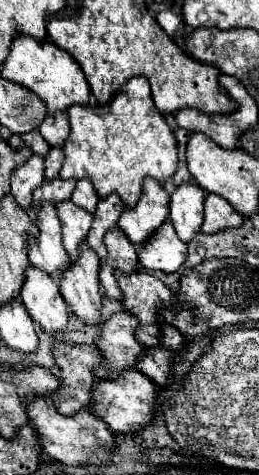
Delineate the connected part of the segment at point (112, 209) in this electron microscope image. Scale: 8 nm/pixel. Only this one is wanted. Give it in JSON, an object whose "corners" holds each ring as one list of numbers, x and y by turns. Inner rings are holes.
{"corners":[[109,195,99,201,97,211,95,211,95,221,91,227,91,233,87,235,87,245,99,255,99,259,107,259,107,247,103,243,103,237,109,229,113,229,119,221,119,215,123,213,125,205,119,201,117,195]]}

